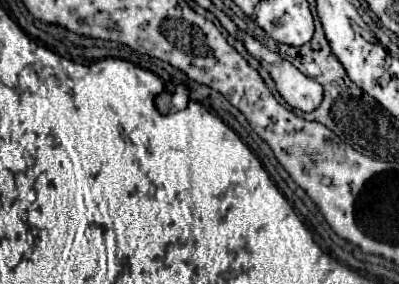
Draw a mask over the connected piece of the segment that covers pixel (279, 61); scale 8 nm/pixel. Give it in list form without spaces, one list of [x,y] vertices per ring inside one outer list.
[[[238,31],[236,39],[240,39],[244,43],[244,47],[248,49],[248,53],[252,57],[256,57],[262,63],[262,67],[270,73],[270,77],[276,83],[278,93],[290,107],[308,113],[320,105],[322,87],[314,79],[300,73],[292,63],[284,61],[278,53],[272,53],[262,43],[248,37],[246,33]]]

